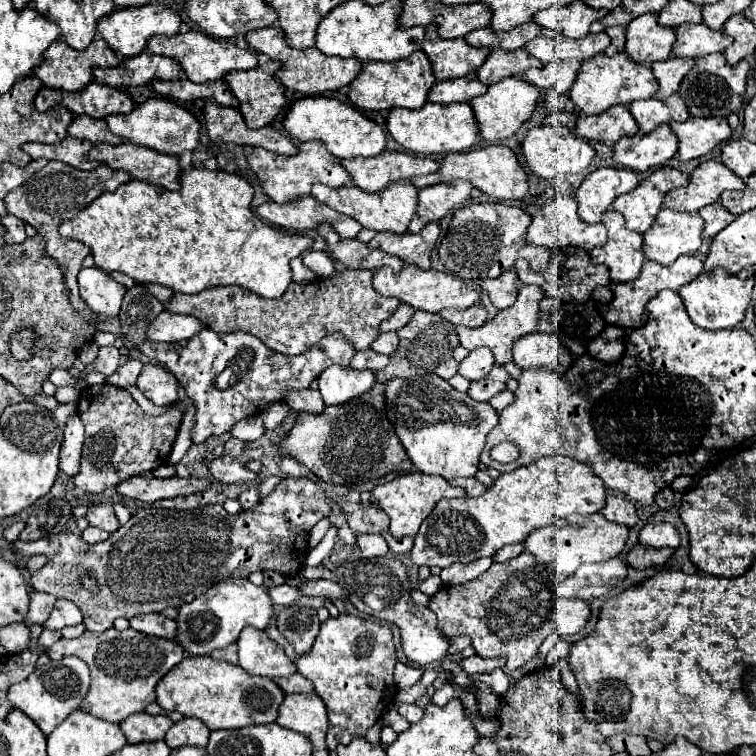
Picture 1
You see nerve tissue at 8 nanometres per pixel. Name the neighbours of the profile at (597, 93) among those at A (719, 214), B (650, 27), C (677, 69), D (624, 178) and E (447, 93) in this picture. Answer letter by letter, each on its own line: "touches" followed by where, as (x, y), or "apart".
A: apart
B: touches (635, 60)
C: touches (655, 79)
D: apart
E: apart

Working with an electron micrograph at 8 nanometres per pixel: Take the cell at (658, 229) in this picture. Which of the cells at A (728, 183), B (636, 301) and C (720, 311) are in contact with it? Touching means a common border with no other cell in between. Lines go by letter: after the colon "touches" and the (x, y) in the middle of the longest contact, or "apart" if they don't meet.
A: touches (679, 211)
B: touches (673, 262)
C: apart

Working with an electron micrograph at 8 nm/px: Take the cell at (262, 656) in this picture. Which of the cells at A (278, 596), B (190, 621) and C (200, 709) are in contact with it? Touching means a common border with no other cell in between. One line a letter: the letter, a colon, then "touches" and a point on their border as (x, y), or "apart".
A: apart
B: touches (246, 627)
C: touches (254, 674)

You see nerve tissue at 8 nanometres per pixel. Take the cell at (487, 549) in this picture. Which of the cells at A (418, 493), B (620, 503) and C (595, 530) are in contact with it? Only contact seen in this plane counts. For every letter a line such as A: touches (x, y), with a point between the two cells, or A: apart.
A: touches (434, 507)
B: touches (604, 503)
C: touches (560, 520)

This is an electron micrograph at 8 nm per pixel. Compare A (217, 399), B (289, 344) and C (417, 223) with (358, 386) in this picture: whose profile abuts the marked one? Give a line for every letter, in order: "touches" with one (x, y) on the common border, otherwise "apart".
A: touches (332, 365)
B: apart
C: apart

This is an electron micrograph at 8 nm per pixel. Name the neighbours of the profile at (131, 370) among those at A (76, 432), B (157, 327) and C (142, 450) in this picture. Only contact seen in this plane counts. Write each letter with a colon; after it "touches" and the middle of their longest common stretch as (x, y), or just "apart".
A: apart
B: apart
C: touches (115, 385)

